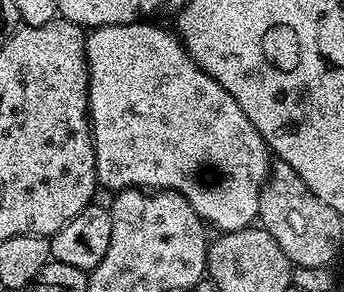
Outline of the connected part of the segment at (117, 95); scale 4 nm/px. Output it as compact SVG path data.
M140 22L137 24L118 24L117 26L101 26L92 28L86 33L87 37L87 114L91 121L91 141L95 151L95 178L100 185L103 184L110 190L124 188L142 188L144 190L170 190L179 192L193 206L195 213L203 219L212 229L220 233L236 232L242 228L250 228L256 223L259 215L259 199L261 190L267 183L267 174L271 171L273 153L261 134L245 118L241 106L233 102L233 94L221 87L215 79L188 54L174 31L167 28L158 28L155 22Z

